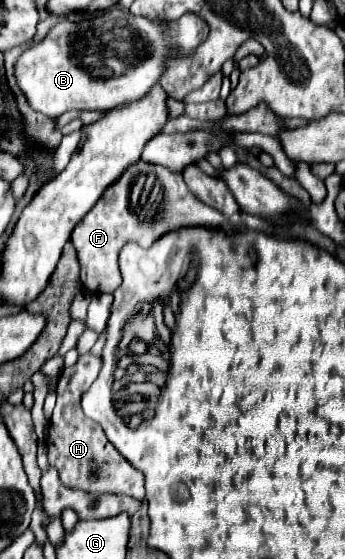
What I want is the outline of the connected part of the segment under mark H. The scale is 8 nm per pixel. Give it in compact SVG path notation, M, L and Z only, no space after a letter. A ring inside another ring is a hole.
M90 353L80 355L76 365L64 367L58 377L58 401L50 417L48 429L48 461L58 469L60 481L70 489L82 489L88 493L120 493L136 499L144 499L144 475L136 471L118 451L108 443L102 427L92 423L80 409L80 395L98 377L102 359Z

